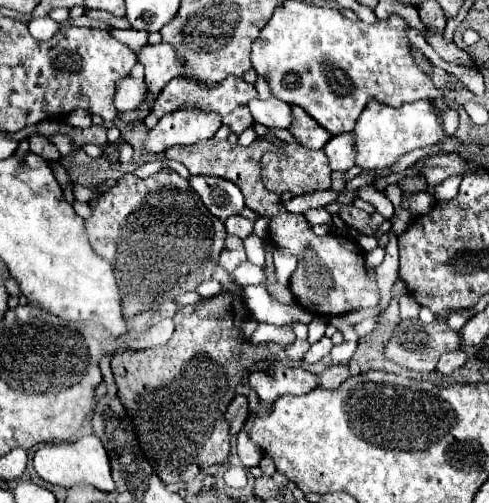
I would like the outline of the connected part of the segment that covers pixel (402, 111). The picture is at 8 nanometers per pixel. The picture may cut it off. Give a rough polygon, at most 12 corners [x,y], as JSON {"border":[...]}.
{"border":[[371,100],[355,136],[355,166],[389,176],[403,154],[447,138],[429,100]]}

